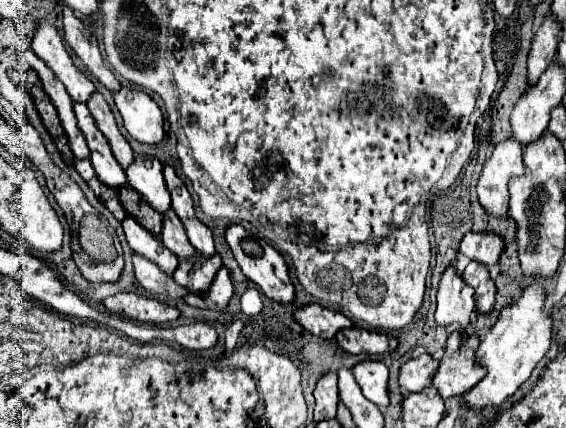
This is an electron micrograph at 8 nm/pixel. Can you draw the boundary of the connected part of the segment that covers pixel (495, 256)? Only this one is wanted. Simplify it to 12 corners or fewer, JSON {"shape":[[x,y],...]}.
{"shape":[[469,232],[459,252],[493,266],[505,250],[495,232]]}

